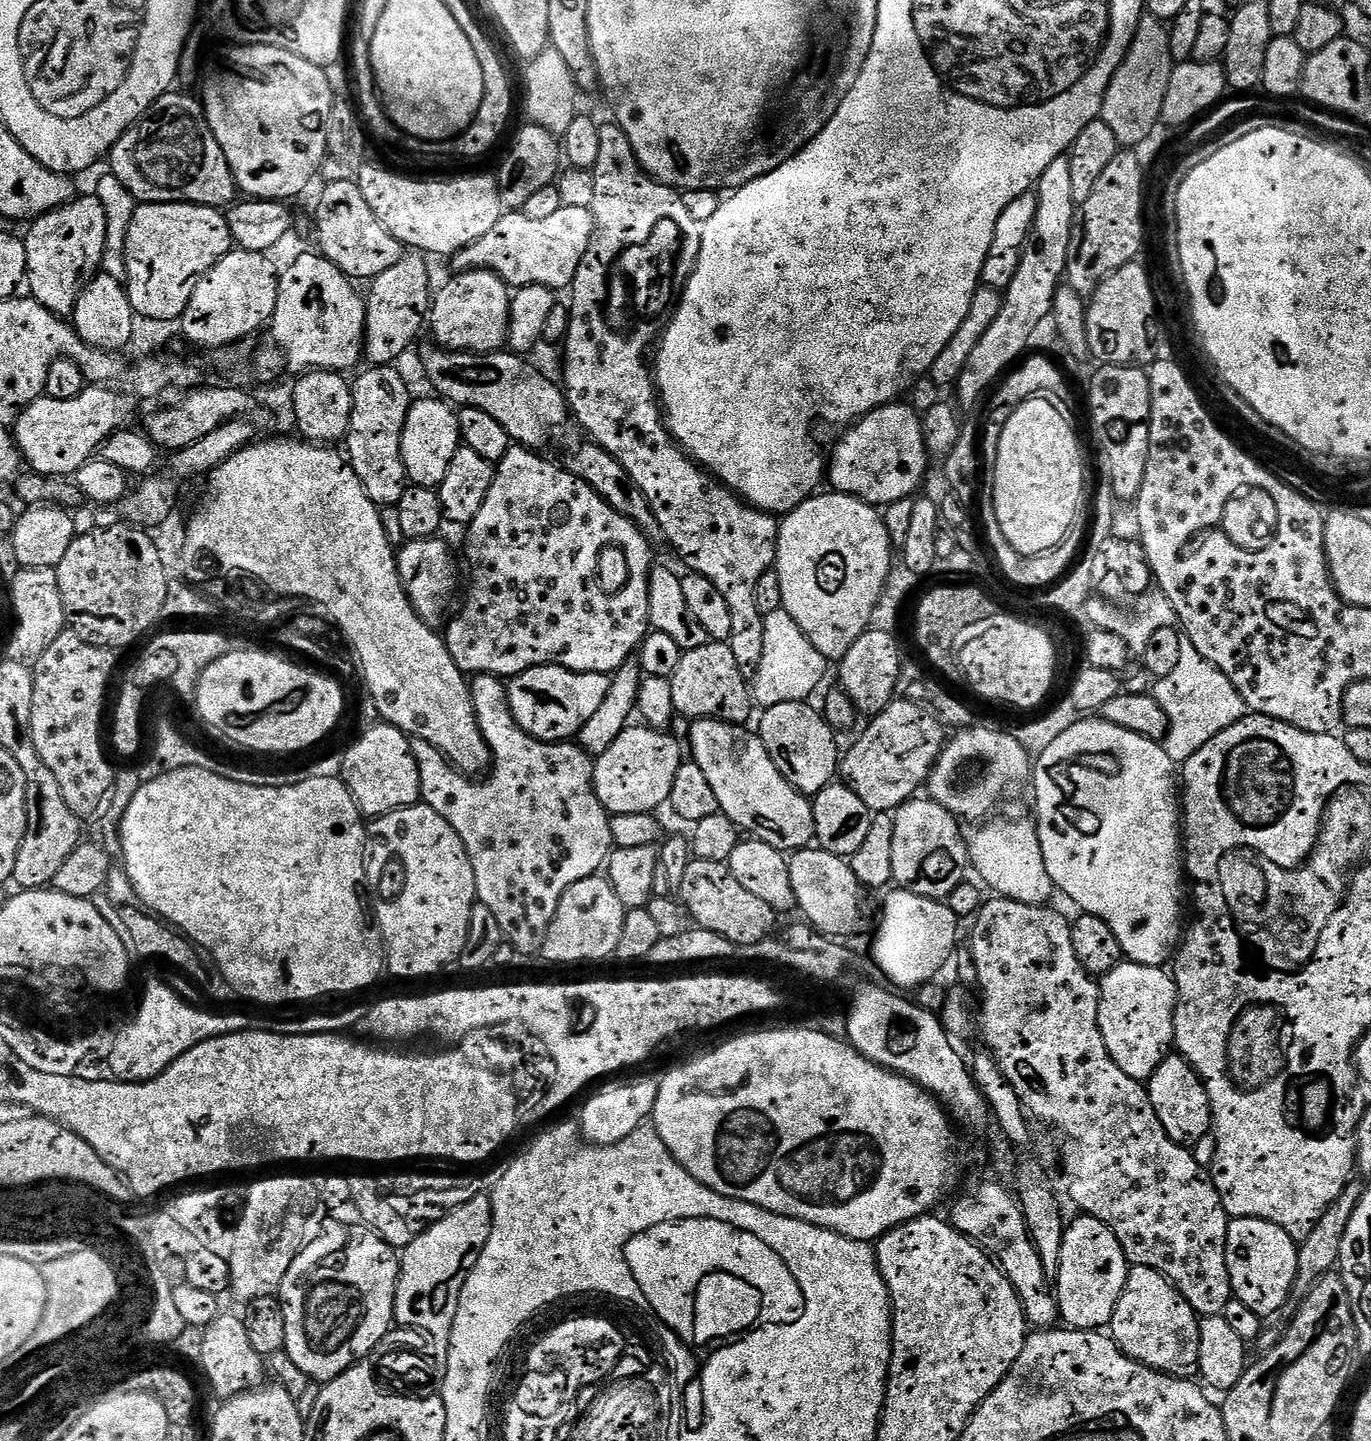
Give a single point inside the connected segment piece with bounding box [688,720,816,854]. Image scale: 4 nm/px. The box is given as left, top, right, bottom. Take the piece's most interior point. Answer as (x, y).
(751, 791)

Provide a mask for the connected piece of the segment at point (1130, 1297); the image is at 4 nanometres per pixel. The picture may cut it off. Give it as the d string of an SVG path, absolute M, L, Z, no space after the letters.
M1132 1266L1122 1298L1114 1310L1110 1335L1131 1360L1168 1376L1192 1378L1197 1375L1200 1320L1186 1298L1158 1270Z

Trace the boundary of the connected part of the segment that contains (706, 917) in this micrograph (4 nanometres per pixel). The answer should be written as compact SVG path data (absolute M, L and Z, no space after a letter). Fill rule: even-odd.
M693 859L686 866L686 875L678 889L678 900L691 923L714 934L722 934L735 944L757 944L777 931L778 914L766 902L761 902L750 890L738 883L727 864Z

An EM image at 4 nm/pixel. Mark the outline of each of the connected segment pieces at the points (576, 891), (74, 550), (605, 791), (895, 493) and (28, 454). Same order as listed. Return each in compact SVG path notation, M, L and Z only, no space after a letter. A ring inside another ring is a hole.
M597 874L590 878L582 878L582 882L574 882L562 894L558 902L558 910L550 922L550 930L546 930L546 938L540 944L539 955L545 956L552 964L584 964L587 960L604 960L615 953L620 935L623 932L626 909L624 904L614 894L614 886L610 883L607 875Z
M117 522L109 528L97 526L90 534L77 536L58 565L58 590L62 590L62 606L66 610L67 627L86 642L113 650L128 648L135 640L143 641L148 631L161 619L162 606L170 591L170 579L164 573L160 548L143 528Z
M629 726L618 738L614 738L614 746L606 750L606 754L595 757L594 790L602 802L602 806L612 816L618 814L646 814L653 813L656 808L665 807L670 798L670 790L674 790L674 777L682 763L680 744L674 737L668 736L667 731L647 726Z
M893 402L855 421L845 432L826 464L826 480L835 491L857 496L873 506L887 506L917 495L930 459L918 412L916 416L904 402Z
M88 386L78 398L50 398L43 395L20 411L14 421L14 439L23 463L33 473L49 478L72 478L86 461L121 427L124 404L108 386Z

